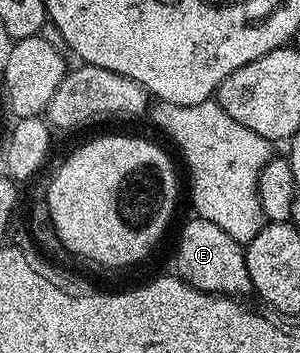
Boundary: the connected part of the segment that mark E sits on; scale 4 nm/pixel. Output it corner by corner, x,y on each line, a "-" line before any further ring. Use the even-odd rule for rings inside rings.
201,218
193,219
183,226
178,236
178,249
174,252
177,275
199,292
212,292
231,298
242,294
238,292
249,293
251,286
243,245
228,238
220,226

